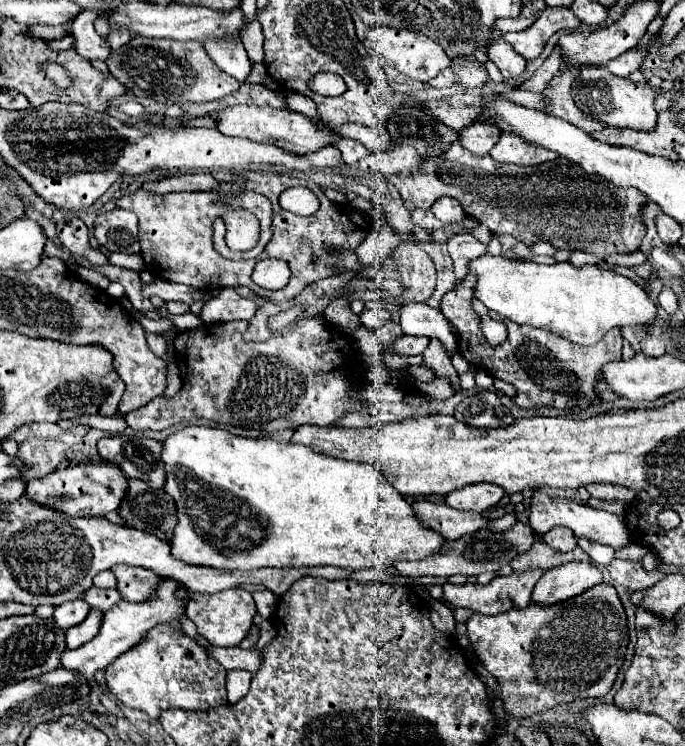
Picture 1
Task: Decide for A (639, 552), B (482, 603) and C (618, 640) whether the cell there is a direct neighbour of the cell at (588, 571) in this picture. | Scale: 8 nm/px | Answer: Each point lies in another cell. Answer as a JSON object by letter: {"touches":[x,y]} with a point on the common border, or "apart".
{"A":"apart","B":{"touches":[534,586]},"C":{"touches":[568,599]}}

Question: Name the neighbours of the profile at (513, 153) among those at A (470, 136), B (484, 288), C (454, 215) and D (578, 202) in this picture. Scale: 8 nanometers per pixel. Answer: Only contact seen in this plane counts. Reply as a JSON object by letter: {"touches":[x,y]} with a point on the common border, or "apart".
{"A":{"touches":[496,142]},"B":"apart","C":"apart","D":{"touches":[520,164]}}

